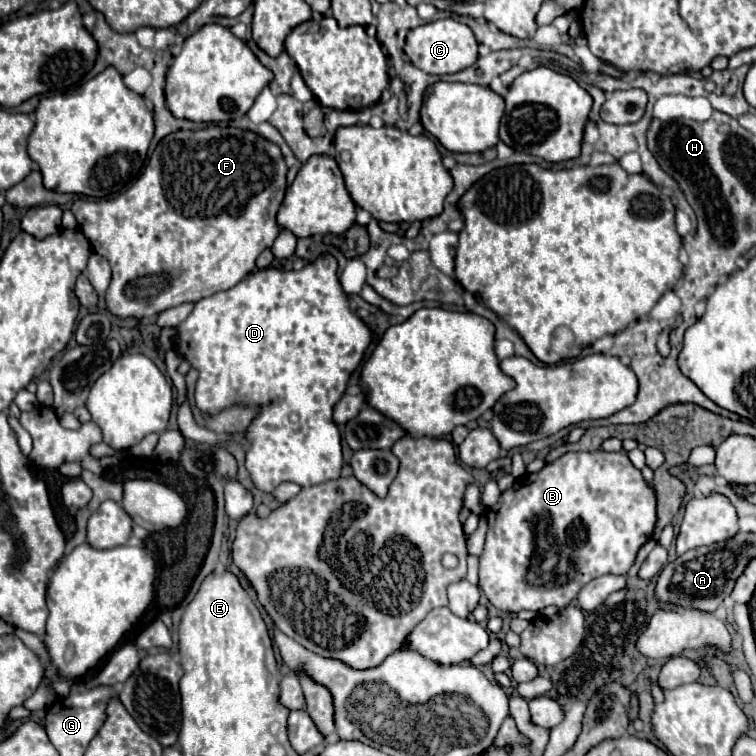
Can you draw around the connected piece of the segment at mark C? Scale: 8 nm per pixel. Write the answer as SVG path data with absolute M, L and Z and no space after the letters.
M438 19L432 23L424 23L416 29L410 29L406 35L404 53L408 55L414 67L430 75L446 75L446 73L458 73L476 63L478 41L468 25L454 21L454 19Z

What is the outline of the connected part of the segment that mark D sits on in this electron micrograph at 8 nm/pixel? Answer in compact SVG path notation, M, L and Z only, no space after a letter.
M330 253L318 255L314 263L300 271L258 269L232 289L200 299L186 321L176 325L174 351L200 373L194 393L198 409L202 413L220 413L232 405L256 405L260 409L244 431L244 437L250 441L246 471L254 485L266 493L284 481L304 487L340 477L342 437L332 419L332 409L344 395L350 375L360 365L372 341L372 331L350 309L336 271L338 261Z

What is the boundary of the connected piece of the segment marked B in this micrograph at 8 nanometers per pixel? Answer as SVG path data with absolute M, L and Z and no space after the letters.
M598 449L598 451L592 451L592 453L566 453L566 455L558 457L552 463L546 463L538 473L526 473L524 477L516 479L516 483L508 491L504 491L500 495L498 503L486 509L486 519L488 519L488 533L486 533L484 551L480 555L480 589L484 591L488 601L494 607L498 607L498 609L502 609L506 613L510 613L510 611L518 613L522 609L540 611L540 609L550 607L550 605L554 605L558 609L564 609L576 599L578 591L588 581L592 581L592 579L596 579L600 575L606 575L606 573L626 575L630 571L630 567L636 561L638 549L652 537L652 531L654 531L654 525L656 525L656 493L646 483L646 479L642 477L640 469L636 469L632 465L632 461L628 459L628 455L624 451L608 453L604 449Z

